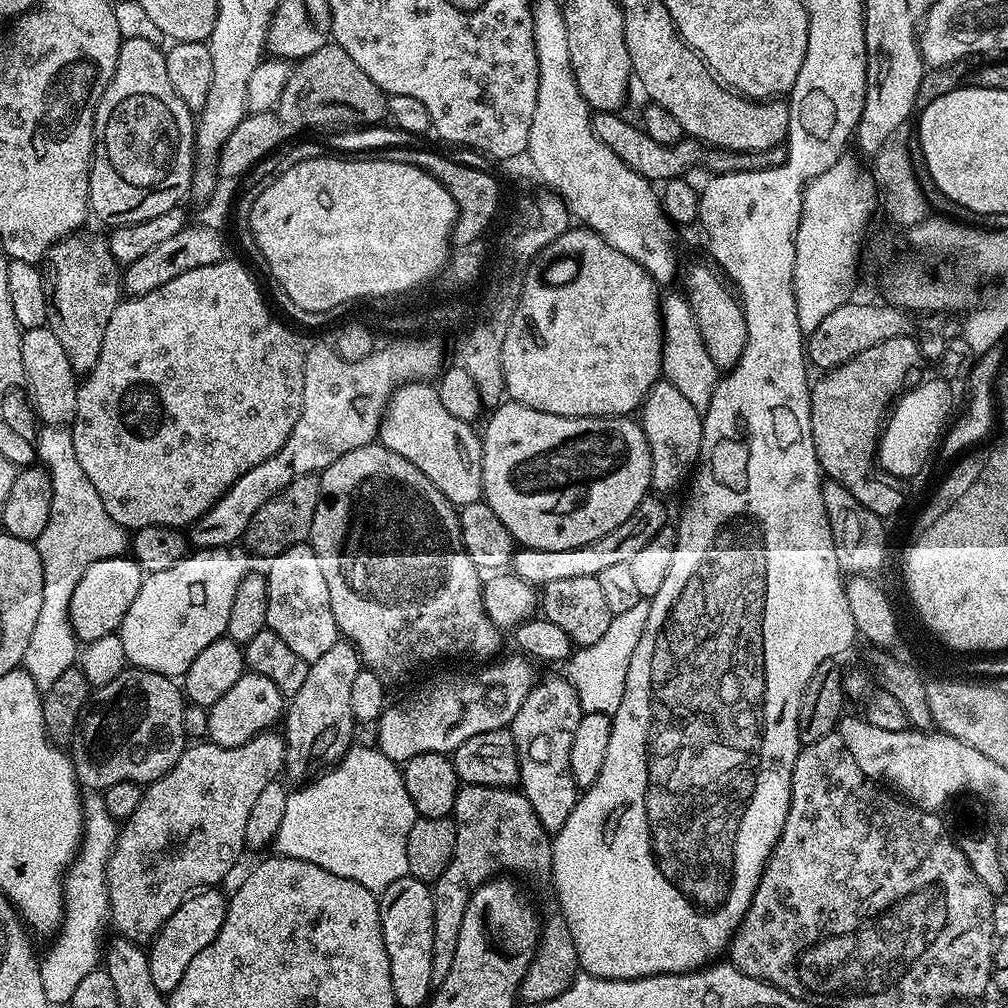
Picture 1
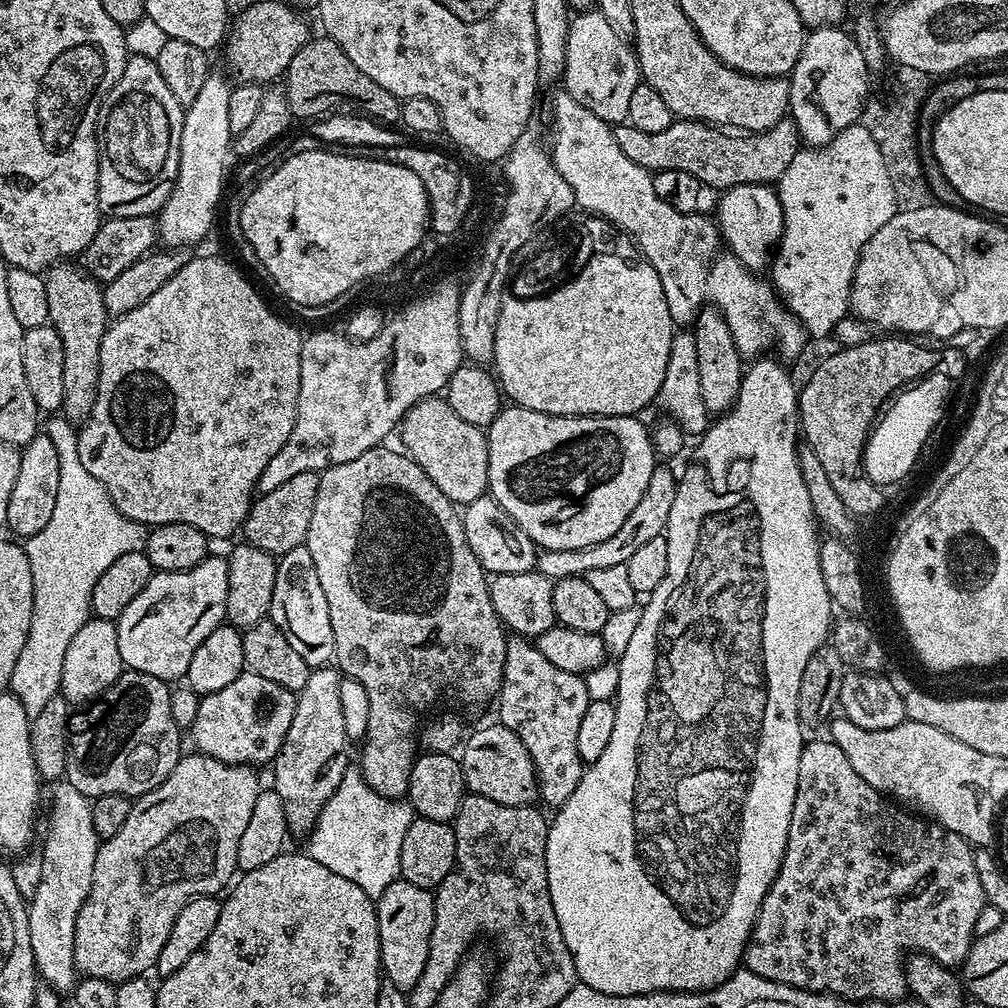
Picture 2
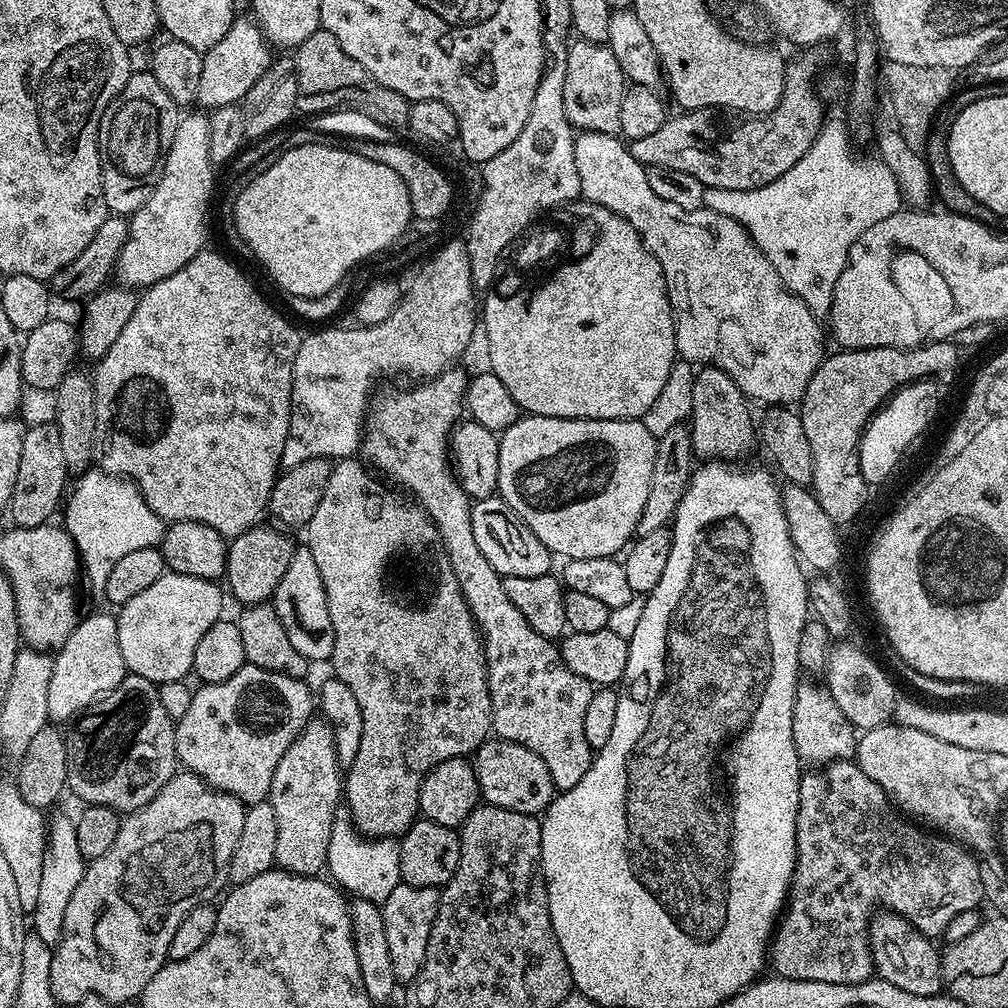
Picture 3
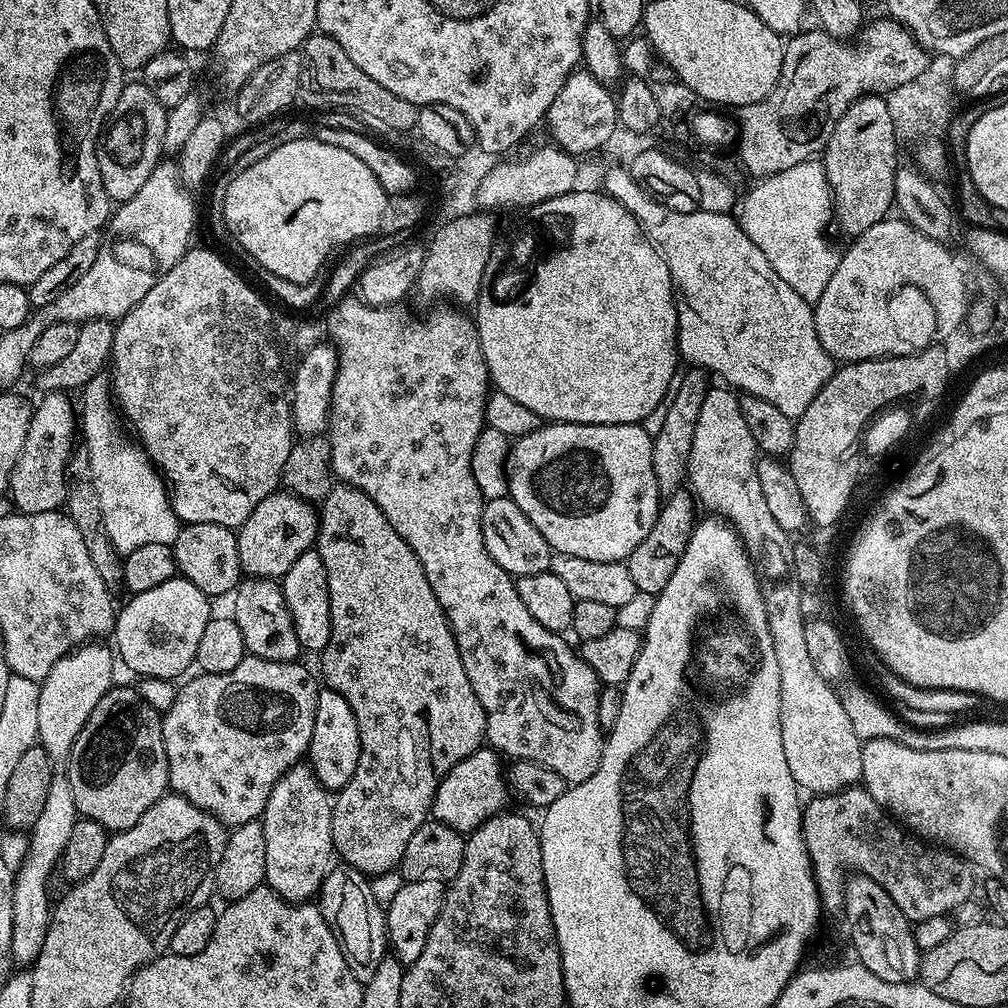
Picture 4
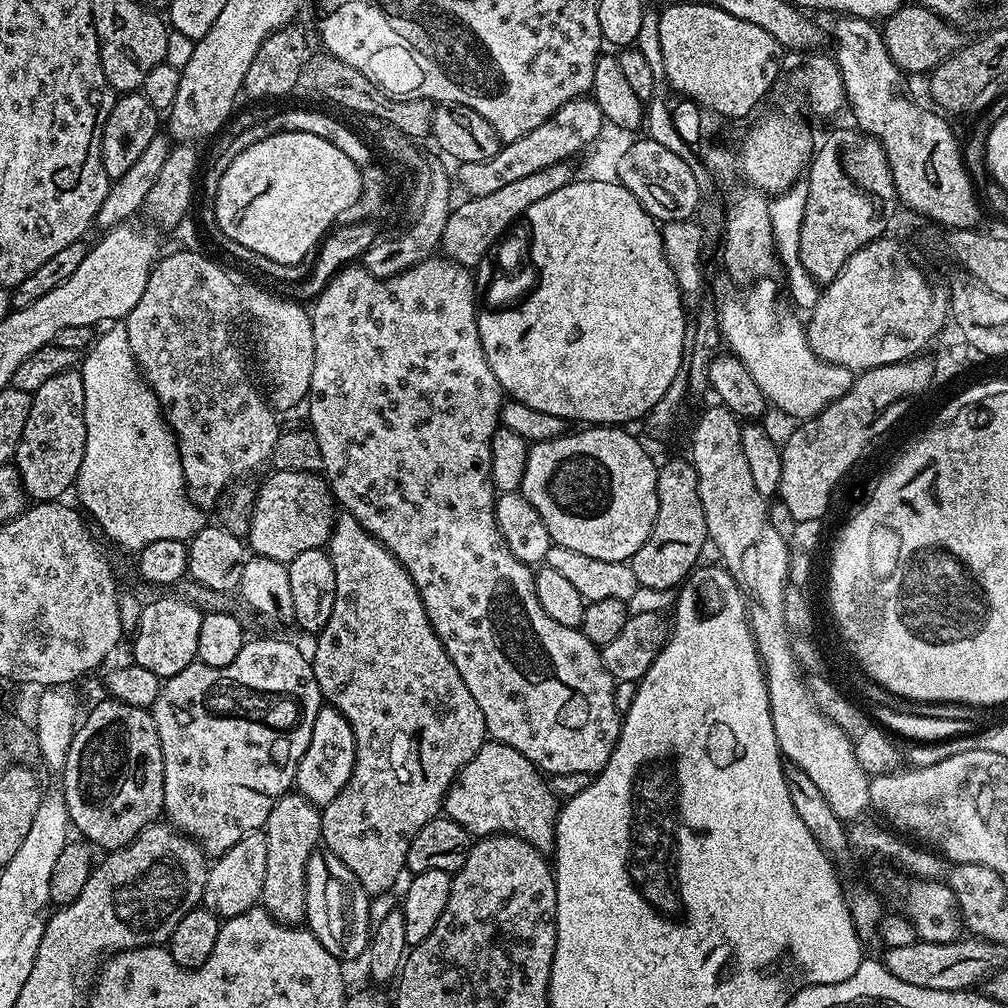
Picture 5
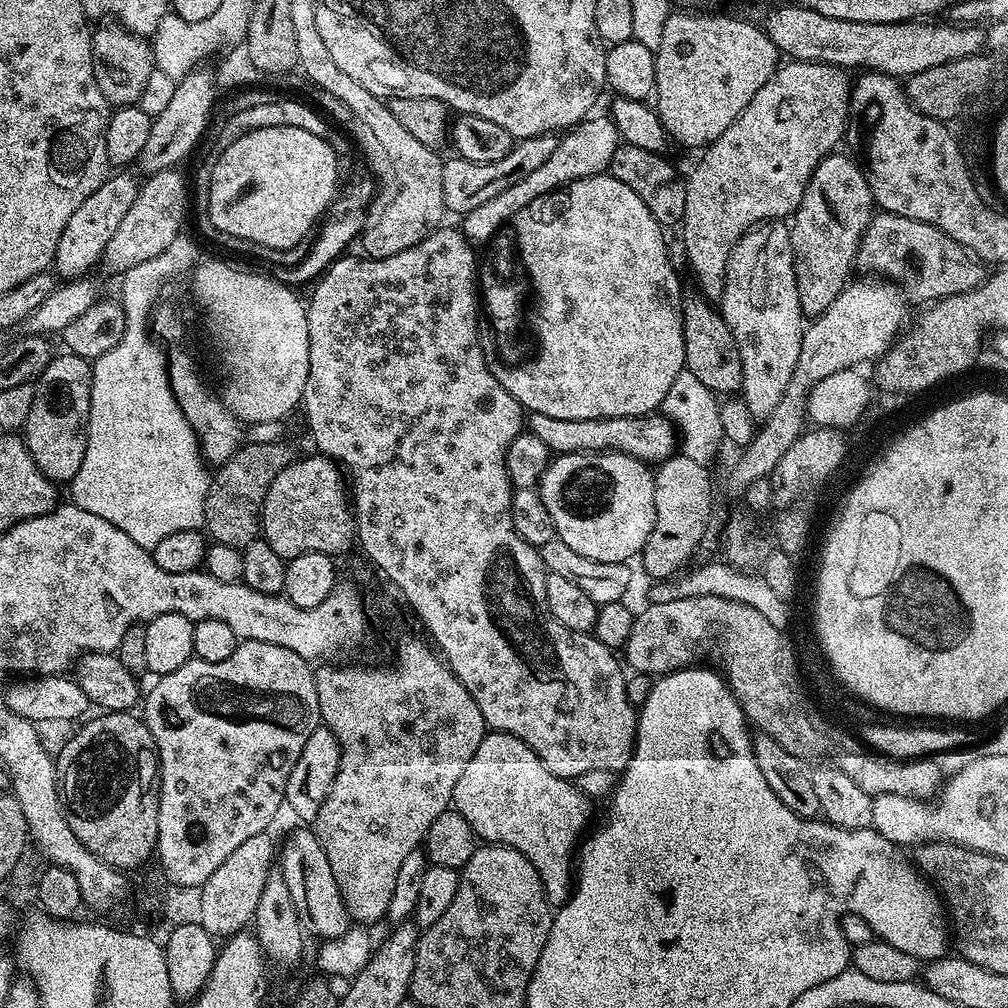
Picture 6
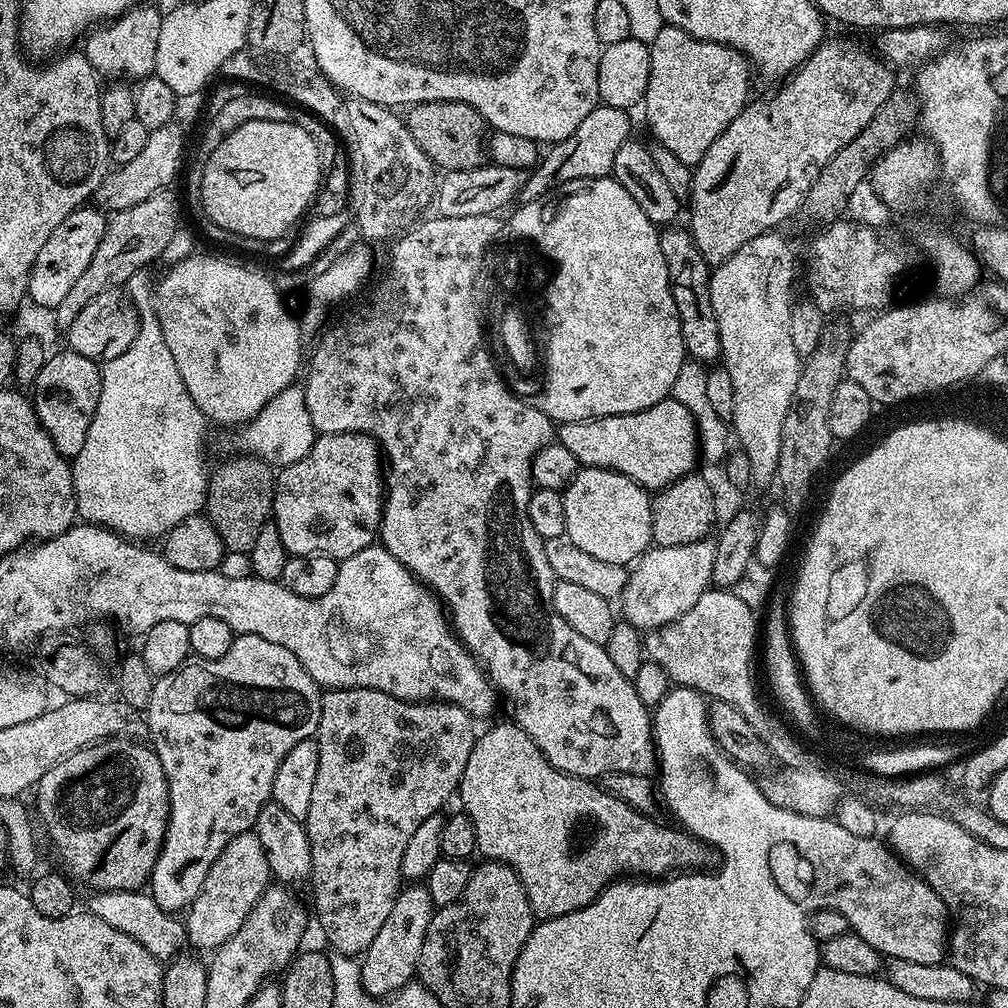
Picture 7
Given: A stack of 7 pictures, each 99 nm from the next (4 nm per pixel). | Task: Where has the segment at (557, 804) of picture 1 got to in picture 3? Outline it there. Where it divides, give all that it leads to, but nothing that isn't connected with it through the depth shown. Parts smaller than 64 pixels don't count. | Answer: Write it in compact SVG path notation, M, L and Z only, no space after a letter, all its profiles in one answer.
M453 366L447 372L441 372L439 376L421 383L424 385L416 392L421 406L424 407L421 412L416 412L416 404L408 396L400 396L397 400L382 405L376 413L373 411L367 417L362 428L358 452L363 463L375 469L381 477L387 478L393 485L401 484L396 486L405 493L412 492L411 499L423 509L436 529L439 543L448 557L449 564L452 565L454 578L476 620L476 629L480 631L480 642L484 646L484 665L488 668L492 732L499 739L520 743L538 754L538 757L546 762L556 789L565 792L578 786L578 782L582 782L582 774L586 774L586 770L590 770L592 765L594 749L590 742L586 742L585 719L586 705L590 702L594 685L566 667L560 657L559 647L542 634L538 634L538 630L534 630L530 622L522 618L518 606L514 606L514 602L506 598L502 577L493 570L490 562L486 562L486 558L482 558L482 550L478 550L474 542L473 501L462 490L450 463L452 431L461 423L466 412L464 395L468 389L469 379L469 373L464 373L460 366Z

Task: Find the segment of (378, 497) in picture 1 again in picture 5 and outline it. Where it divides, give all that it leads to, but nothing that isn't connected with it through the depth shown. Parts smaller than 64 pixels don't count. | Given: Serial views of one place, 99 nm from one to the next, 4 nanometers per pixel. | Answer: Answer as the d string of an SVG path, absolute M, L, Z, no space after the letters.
M340 514L336 517L336 525L332 527L332 536L326 545L328 557L332 559L334 566L334 582L336 583L336 593L334 594L334 610L330 614L330 622L315 637L316 649L310 652L314 678L320 687L320 695L331 707L337 708L350 724L350 730L354 732L354 746L356 747L356 761L354 770L350 774L350 782L342 786L338 798L334 802L323 805L320 814L320 839L323 847L328 847L339 863L350 870L358 878L358 882L369 894L379 894L382 892L392 892L395 889L396 879L400 872L405 871L406 850L410 850L410 842L414 842L414 834L426 826L435 816L441 815L444 807L444 799L450 790L450 786L455 782L456 775L478 754L478 750L486 742L488 731L486 722L482 718L482 710L478 710L478 702L474 702L474 694L470 694L466 682L462 682L462 674L458 674L454 662L450 662L450 654L442 646L438 634L430 626L430 618L424 609L422 598L410 578L410 574L404 567L378 542L353 516Z

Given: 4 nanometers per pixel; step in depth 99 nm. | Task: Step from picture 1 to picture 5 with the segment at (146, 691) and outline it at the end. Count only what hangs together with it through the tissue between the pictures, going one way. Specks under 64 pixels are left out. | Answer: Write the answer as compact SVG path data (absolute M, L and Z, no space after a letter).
M107 698L101 704L96 704L92 708L92 713L88 717L83 717L82 723L77 727L76 732L72 736L70 742L70 754L66 754L66 766L62 773L62 791L66 798L66 810L68 811L68 819L71 827L76 828L83 839L91 842L97 849L115 850L125 848L133 840L143 828L149 824L155 824L161 819L164 811L164 759L162 758L162 746L158 738L158 730L154 726L154 718L151 711L147 708L139 708L138 706L130 706L126 702L115 698Z

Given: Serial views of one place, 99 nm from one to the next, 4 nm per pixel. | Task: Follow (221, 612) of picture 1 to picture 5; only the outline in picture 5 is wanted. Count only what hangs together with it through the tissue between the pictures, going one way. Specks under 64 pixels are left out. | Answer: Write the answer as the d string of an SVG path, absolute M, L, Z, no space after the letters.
M183 595L160 596L140 609L136 635L131 637L131 659L138 666L146 666L153 674L167 678L186 670L196 660L198 630L202 627L202 612Z

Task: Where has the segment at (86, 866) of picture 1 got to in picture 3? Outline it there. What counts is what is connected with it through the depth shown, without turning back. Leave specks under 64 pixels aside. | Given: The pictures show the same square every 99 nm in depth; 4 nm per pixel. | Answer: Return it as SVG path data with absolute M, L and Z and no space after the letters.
M60 812L50 820L48 829L48 845L42 858L42 882L38 893L38 906L30 914L30 924L34 927L34 934L42 938L49 946L56 945L62 934L62 922L66 918L66 906L74 890L78 890L78 882L82 882L82 874L86 861L82 850L78 850L78 834L76 833L75 819L66 813Z

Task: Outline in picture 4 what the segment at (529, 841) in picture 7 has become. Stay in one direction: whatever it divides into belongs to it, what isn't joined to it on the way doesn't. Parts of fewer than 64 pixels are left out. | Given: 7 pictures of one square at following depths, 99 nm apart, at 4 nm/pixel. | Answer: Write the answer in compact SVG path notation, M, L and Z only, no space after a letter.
M481 746L474 754L462 758L440 780L438 790L432 795L431 819L450 826L454 831L467 834L482 826L491 816L498 815L509 807L509 784L505 765L500 765L501 757L491 747Z

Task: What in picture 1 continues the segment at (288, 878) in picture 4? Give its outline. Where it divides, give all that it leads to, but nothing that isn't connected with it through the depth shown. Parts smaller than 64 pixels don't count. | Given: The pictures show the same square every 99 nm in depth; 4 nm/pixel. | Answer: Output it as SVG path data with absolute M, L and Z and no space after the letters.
M343 638L337 639L336 644L330 646L330 650L326 650L326 654L322 654L322 658L318 658L309 663L306 682L302 682L302 687L298 690L298 694L294 694L287 701L286 715L282 720L282 725L284 724L284 728L282 727L282 735L284 737L284 772L290 779L296 780L295 782L304 782L309 778L315 777L317 774L331 768L332 765L337 764L337 762L348 753L349 748L353 747L354 740L352 740L352 731L354 731L355 728L358 728L358 722L354 719L352 711L350 710L350 693L354 686L354 678L358 678L358 674L361 670L362 665L360 662L360 656L356 652L356 647Z

